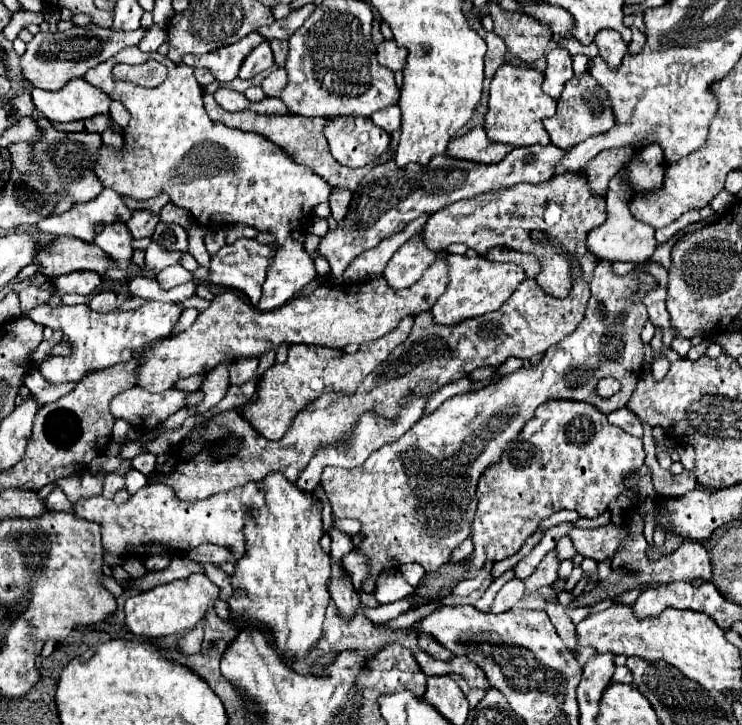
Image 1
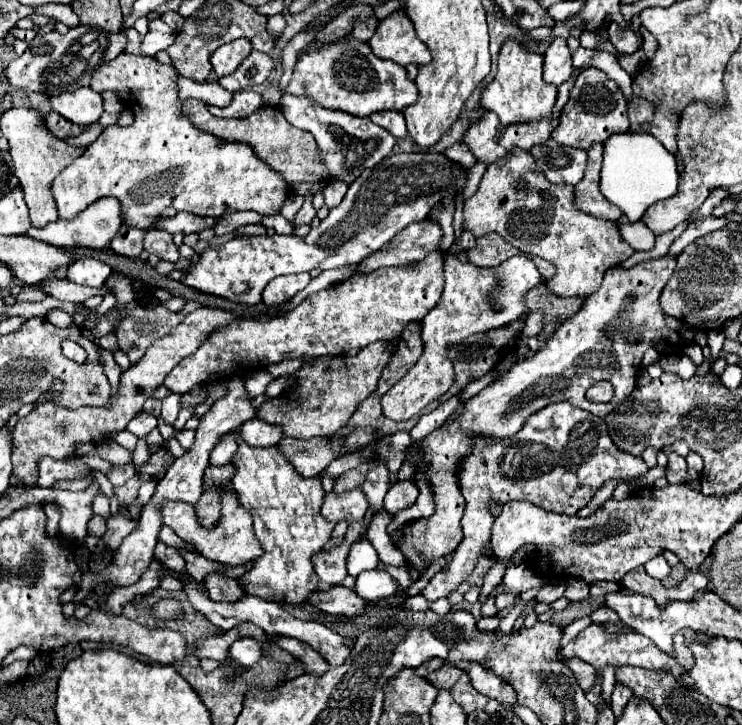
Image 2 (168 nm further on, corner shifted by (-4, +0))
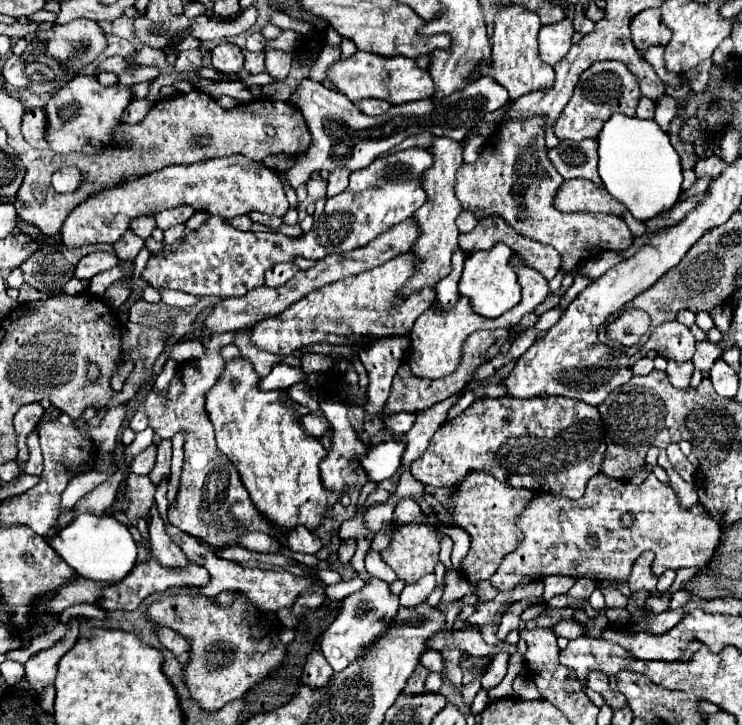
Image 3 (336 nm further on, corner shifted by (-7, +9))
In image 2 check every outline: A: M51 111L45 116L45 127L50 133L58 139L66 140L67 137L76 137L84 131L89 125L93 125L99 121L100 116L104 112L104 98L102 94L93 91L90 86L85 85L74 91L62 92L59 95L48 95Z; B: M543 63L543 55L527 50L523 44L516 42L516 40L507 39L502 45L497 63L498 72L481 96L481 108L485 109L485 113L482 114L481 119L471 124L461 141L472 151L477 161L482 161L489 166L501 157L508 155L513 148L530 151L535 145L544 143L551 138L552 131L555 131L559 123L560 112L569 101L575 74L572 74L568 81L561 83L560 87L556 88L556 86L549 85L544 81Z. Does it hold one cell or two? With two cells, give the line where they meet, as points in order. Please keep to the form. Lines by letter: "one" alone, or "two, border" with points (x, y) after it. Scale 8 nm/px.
A: two, border (51, 111), (55, 111), (77, 125), (86, 126)
B: two, border (557, 88), (555, 104), (548, 117), (504, 125), (491, 111), (485, 112)

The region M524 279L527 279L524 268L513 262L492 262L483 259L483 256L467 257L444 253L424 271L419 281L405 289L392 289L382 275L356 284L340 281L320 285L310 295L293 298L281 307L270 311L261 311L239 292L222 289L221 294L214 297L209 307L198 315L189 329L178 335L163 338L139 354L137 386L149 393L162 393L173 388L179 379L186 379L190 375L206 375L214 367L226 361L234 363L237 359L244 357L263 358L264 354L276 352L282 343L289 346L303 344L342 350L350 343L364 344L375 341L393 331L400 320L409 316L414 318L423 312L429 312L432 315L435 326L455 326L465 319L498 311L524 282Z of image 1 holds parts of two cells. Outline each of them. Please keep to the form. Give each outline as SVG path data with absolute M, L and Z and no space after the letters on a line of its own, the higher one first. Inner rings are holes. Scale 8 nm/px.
M444 253L444 256L448 265L448 284L443 295L429 309L435 326L455 326L465 319L498 311L527 279L524 268L513 262L492 262L483 259L483 256L467 257L452 253Z
M442 254L424 271L419 281L405 289L392 289L382 275L356 284L340 281L320 285L310 295L293 298L270 311L261 311L239 292L222 289L189 329L163 338L139 354L137 386L149 393L162 393L173 388L179 379L206 375L226 361L263 358L264 354L276 352L282 343L342 350L350 343L375 341L393 331L400 320L429 312L446 291L448 280L448 265Z

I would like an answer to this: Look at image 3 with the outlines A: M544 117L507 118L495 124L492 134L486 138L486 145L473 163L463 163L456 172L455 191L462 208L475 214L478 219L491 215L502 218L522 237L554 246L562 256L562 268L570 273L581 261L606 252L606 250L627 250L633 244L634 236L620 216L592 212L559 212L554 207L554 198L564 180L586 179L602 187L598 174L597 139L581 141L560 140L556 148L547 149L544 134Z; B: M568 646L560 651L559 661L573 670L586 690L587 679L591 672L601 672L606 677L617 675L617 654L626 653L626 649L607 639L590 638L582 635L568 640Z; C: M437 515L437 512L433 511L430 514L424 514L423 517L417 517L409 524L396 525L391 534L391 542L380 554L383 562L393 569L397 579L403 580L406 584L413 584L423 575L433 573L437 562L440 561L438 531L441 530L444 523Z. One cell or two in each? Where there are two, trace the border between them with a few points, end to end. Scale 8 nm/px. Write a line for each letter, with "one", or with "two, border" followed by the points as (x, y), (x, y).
A: two, border (548, 149), (546, 154), (551, 165), (564, 179)
B: one
C: one

